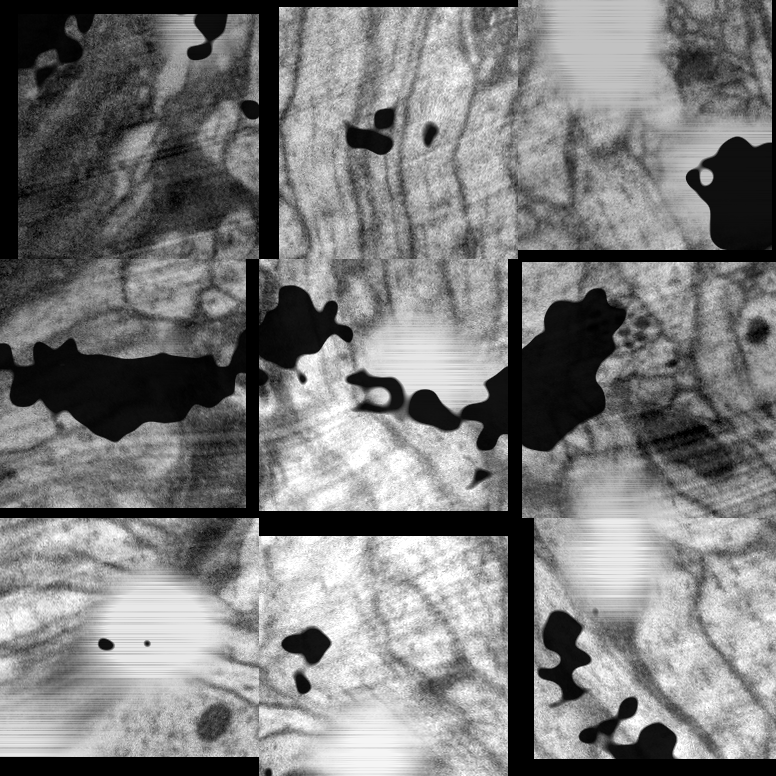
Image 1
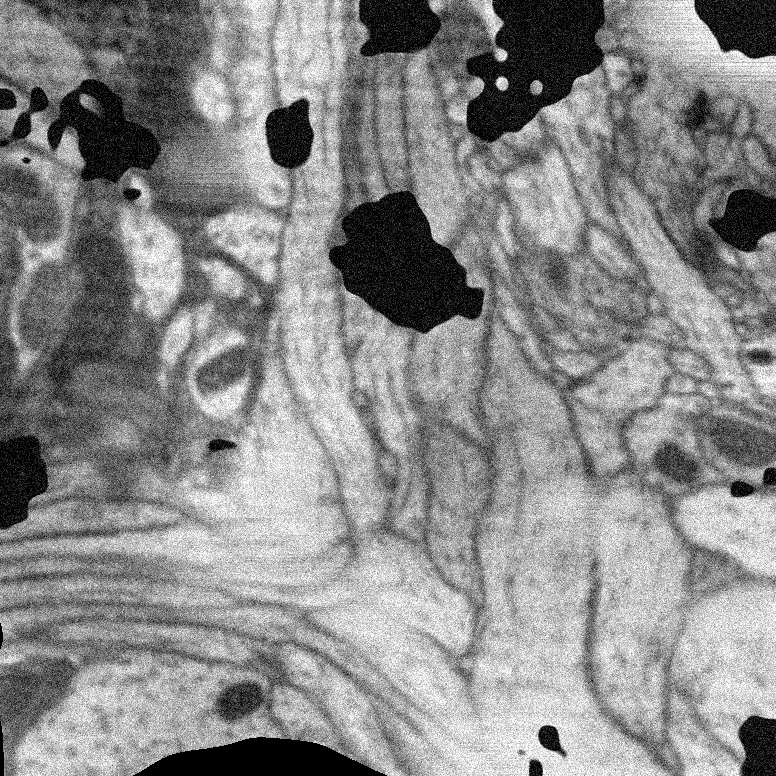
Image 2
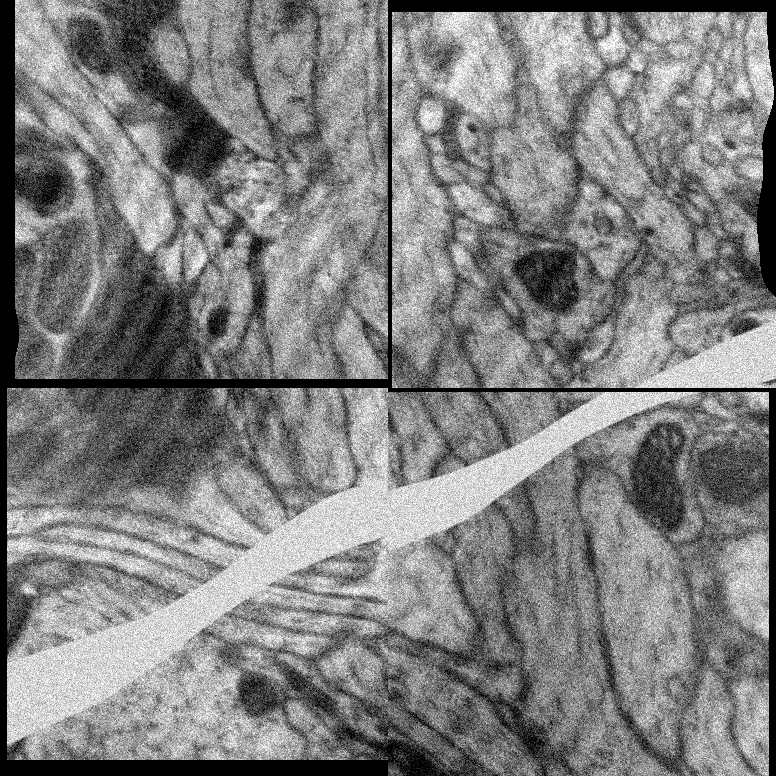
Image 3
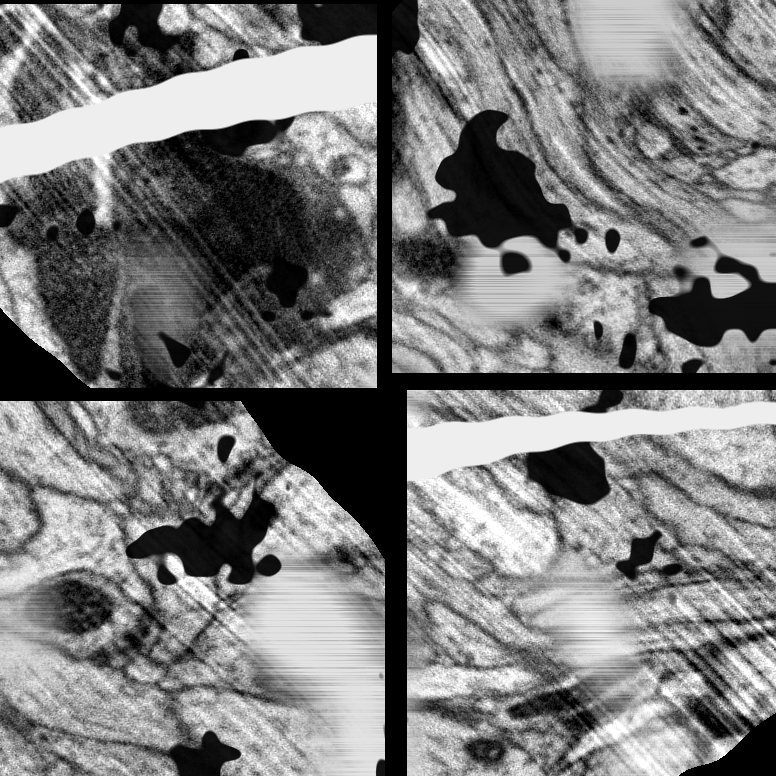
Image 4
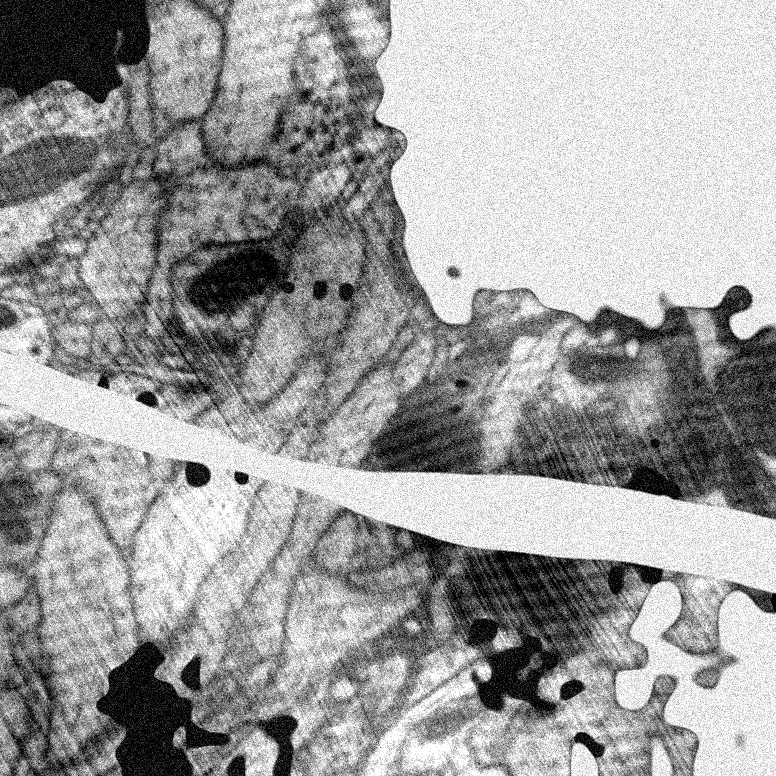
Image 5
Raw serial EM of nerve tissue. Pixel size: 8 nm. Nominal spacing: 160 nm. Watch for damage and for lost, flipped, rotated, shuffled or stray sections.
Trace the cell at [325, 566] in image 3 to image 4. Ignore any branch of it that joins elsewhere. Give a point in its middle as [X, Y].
[608, 537]

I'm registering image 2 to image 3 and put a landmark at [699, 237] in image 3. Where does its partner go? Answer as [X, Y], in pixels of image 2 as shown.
[701, 281]

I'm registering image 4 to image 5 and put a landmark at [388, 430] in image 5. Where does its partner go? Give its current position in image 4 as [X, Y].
[435, 416]

